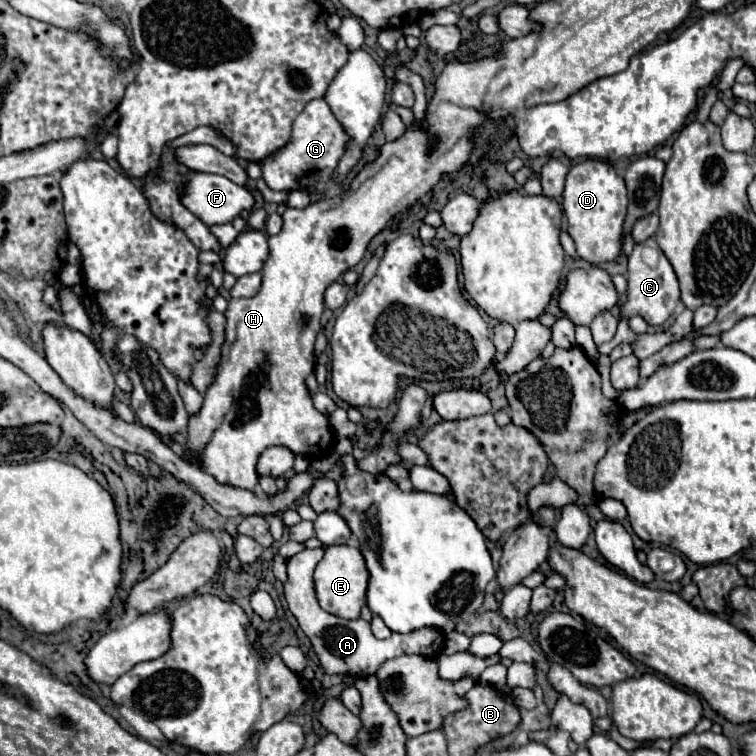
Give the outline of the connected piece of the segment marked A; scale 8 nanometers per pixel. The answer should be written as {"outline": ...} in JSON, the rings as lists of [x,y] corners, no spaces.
{"outline":[[[314,548],[314,550],[304,550],[298,552],[296,556],[288,558],[288,580],[284,582],[284,594],[286,594],[286,602],[288,602],[288,610],[296,616],[302,632],[310,638],[314,652],[320,658],[320,664],[324,668],[326,674],[340,674],[340,676],[352,676],[352,678],[362,678],[368,674],[374,674],[376,668],[388,660],[388,658],[396,658],[400,654],[406,654],[404,644],[402,644],[402,636],[400,634],[392,634],[386,640],[378,640],[372,630],[370,624],[362,618],[358,620],[344,620],[338,618],[326,610],[320,608],[316,596],[314,596],[314,582],[312,582],[312,572],[316,568],[316,562],[322,560],[324,556],[324,548]]]}

